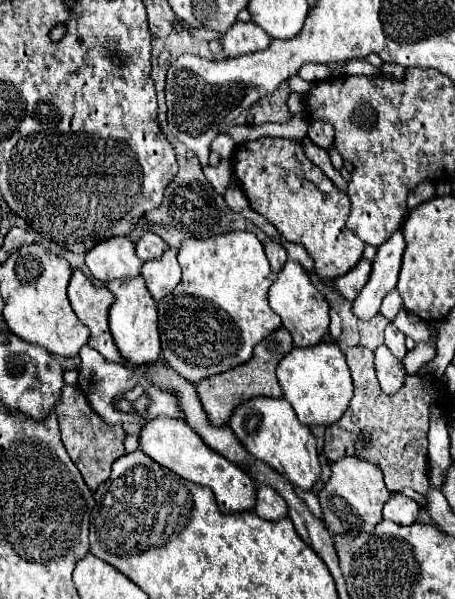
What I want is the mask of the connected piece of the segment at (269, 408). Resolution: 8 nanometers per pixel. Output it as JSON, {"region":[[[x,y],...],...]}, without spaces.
{"region":[[[251,398],[239,404],[231,418],[229,426],[233,428],[235,436],[241,444],[261,462],[273,466],[281,472],[293,486],[301,490],[311,490],[313,484],[319,480],[321,466],[317,460],[317,442],[311,430],[301,424],[285,398]]]}

